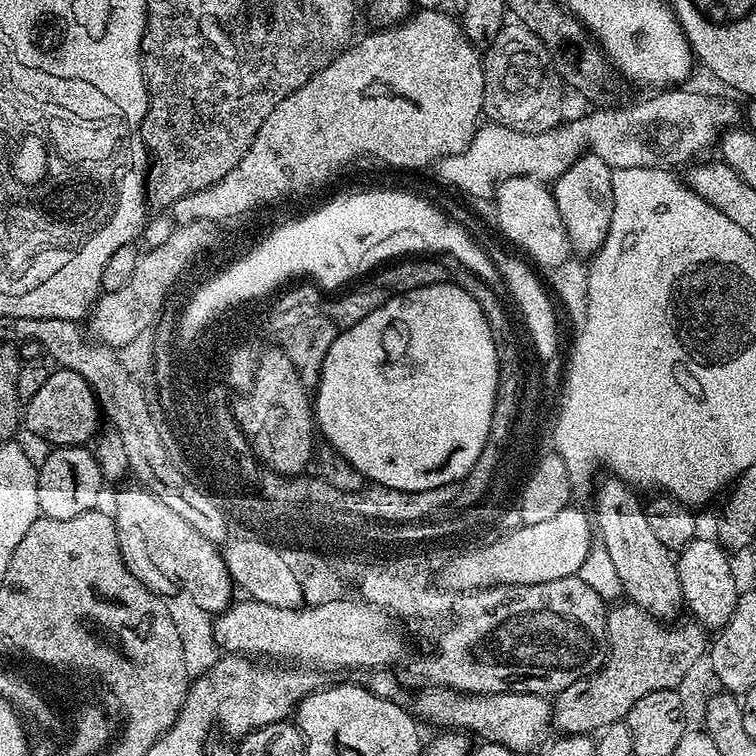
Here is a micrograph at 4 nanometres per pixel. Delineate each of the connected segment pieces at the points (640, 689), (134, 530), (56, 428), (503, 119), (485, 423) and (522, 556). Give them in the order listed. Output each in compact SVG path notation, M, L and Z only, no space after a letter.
M631 602L617 603L617 608L609 607L606 612L608 622L608 639L606 641L607 656L602 667L596 672L583 676L578 682L570 682L566 690L555 693L551 701L552 727L557 733L570 736L583 736L585 734L596 734L606 726L614 722L624 720L629 710L646 694L658 690L679 689L680 683L688 676L688 671L695 666L699 660L703 661L710 640L705 629L695 622L680 624L681 622L664 623L655 620L649 612L643 612L637 604Z
M133 484L122 489L114 500L113 519L116 521L120 553L128 568L143 585L153 593L163 597L178 594L182 591L190 594L196 606L211 616L220 615L233 603L234 583L224 557L215 544L198 533L190 522L179 517L170 506L166 505L148 489L138 484Z
M52 370L49 371L42 390L38 390L34 398L26 401L26 407L22 412L22 424L23 427L25 424L34 435L49 440L49 445L84 446L89 443L88 439L91 441L97 435L96 408L98 412L94 389L77 372Z
M519 22L505 23L498 38L482 56L484 62L484 111L489 121L533 136L556 128L565 119L566 85L556 73L552 53L530 29Z
M456 282L423 283L420 288L410 289L409 292L389 295L384 304L366 314L366 318L352 320L346 334L339 336L334 346L330 346L330 354L326 354L326 362L320 368L321 378L315 392L315 427L325 441L336 441L344 461L372 484L403 492L433 491L438 486L446 486L464 479L478 462L478 456L482 454L488 435L491 434L491 418L495 410L501 363L496 351L496 337L492 335L492 328L488 325L484 310L471 294Z
M569 506L543 522L513 527L506 542L444 568L443 580L450 588L457 588L455 591L460 594L475 592L477 588L492 588L496 584L554 582L558 578L577 575L593 544L594 528L589 513L587 516L582 509Z

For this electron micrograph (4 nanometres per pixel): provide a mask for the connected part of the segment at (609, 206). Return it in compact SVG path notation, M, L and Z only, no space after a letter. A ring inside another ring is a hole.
M593 152L579 156L573 164L551 185L556 204L564 215L564 225L568 227L570 248L585 258L595 256L610 230L610 218L614 218L613 168Z

